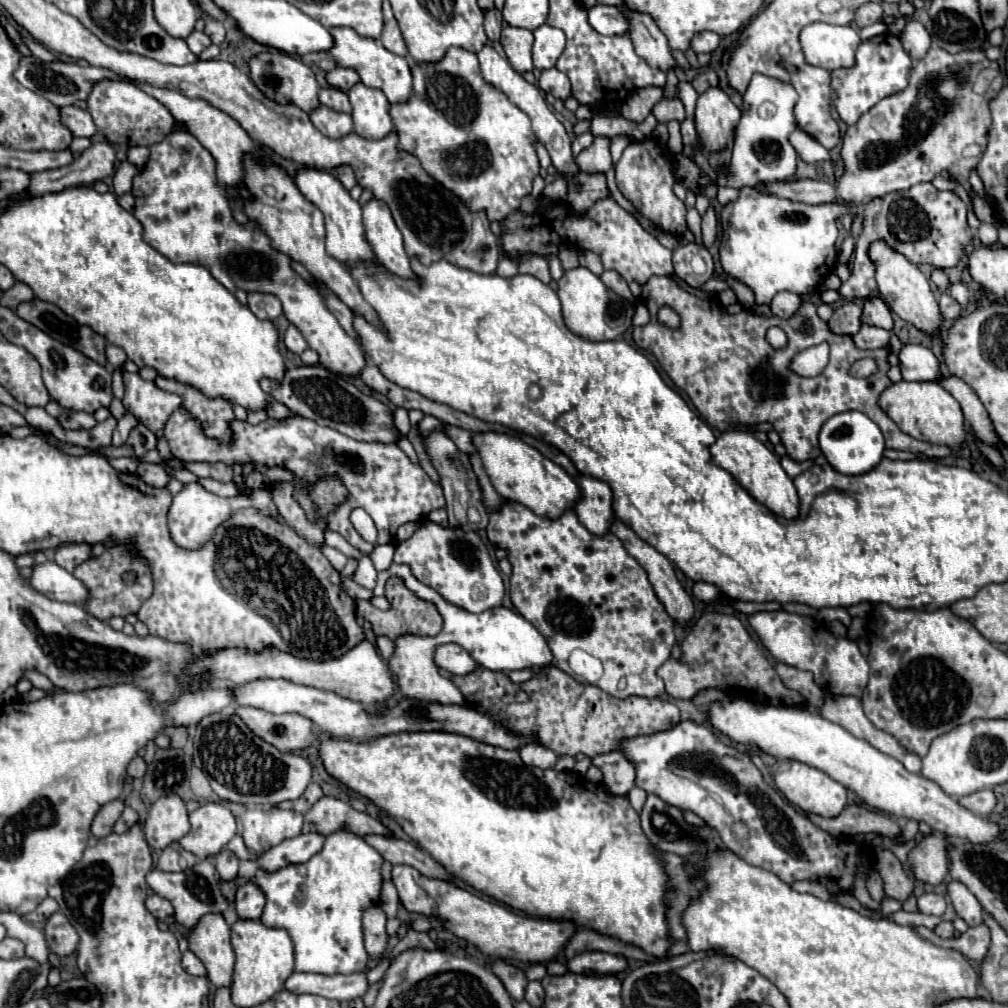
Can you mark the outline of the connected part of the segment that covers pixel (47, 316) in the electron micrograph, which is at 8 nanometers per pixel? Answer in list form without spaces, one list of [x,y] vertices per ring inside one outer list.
[[[34,298],[32,302],[20,304],[16,308],[16,314],[22,320],[44,330],[48,336],[56,338],[58,342],[72,346],[74,350],[82,352],[86,358],[106,366],[106,338],[96,334],[88,326],[80,326],[72,316],[64,314],[58,306]]]

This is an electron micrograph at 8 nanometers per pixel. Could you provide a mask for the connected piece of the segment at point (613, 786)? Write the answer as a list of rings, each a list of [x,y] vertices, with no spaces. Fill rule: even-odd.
[[[608,752],[592,758],[592,764],[598,766],[604,774],[604,786],[610,794],[626,794],[634,788],[636,766],[624,752]]]

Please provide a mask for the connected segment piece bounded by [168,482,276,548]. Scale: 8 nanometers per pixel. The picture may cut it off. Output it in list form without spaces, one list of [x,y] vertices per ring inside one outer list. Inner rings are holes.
[[[198,482],[196,484],[186,484],[184,490],[174,496],[174,502],[172,502],[170,512],[168,512],[168,528],[170,528],[170,534],[172,534],[172,538],[174,538],[174,542],[178,546],[184,546],[184,548],[200,548],[214,534],[216,526],[220,522],[224,522],[224,518],[228,518],[228,514],[232,510],[246,508],[246,506],[258,508],[266,516],[272,516],[276,512],[276,506],[274,506],[274,502],[270,498],[270,490],[254,490],[252,498],[246,498],[246,496],[220,498],[220,496],[208,492]]]

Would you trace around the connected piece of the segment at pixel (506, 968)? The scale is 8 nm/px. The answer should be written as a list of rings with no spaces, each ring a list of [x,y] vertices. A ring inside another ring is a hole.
[[[496,960],[492,964],[492,972],[504,982],[508,994],[514,998],[514,1000],[522,1000],[524,998],[524,986],[526,986],[526,976],[524,976],[524,970],[516,968],[516,966],[510,966],[502,960]]]

